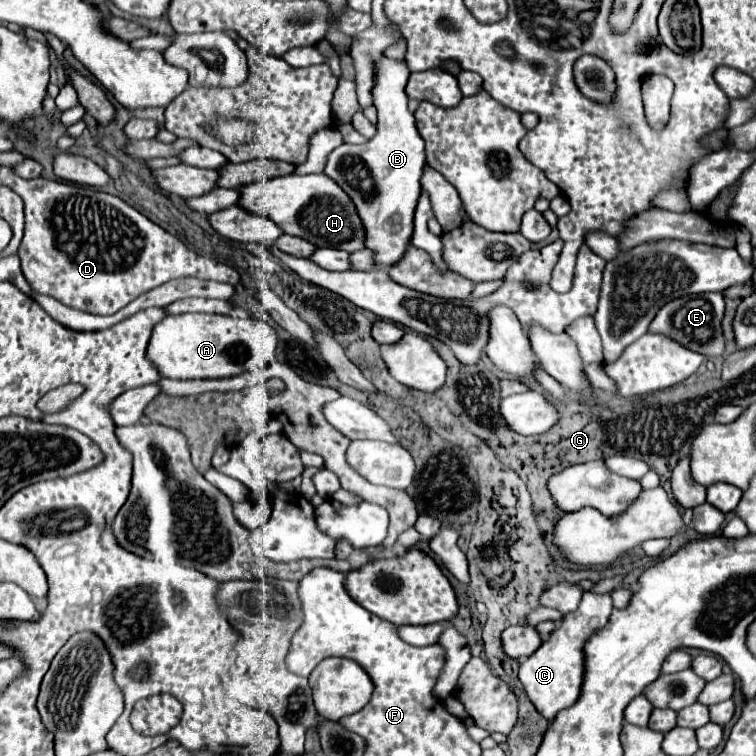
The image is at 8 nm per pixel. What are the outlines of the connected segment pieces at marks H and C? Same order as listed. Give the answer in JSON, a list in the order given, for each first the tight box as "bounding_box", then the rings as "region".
[{"bounding_box":[238,174,364,252],"region":[[[286,174],[266,182],[246,184],[240,190],[238,206],[250,214],[260,214],[274,220],[282,232],[300,236],[314,244],[316,248],[336,248],[346,252],[356,252],[364,248],[362,222],[358,220],[356,208],[346,192],[326,174]]]},{"bounding_box":[518,592,612,720],"region":[[[584,592],[580,606],[576,612],[570,612],[562,618],[560,626],[550,634],[542,646],[528,656],[526,660],[520,660],[518,678],[530,698],[530,702],[536,706],[536,710],[546,718],[552,720],[556,712],[572,706],[580,694],[582,686],[582,674],[584,674],[584,654],[582,644],[584,640],[594,634],[598,628],[602,628],[608,622],[608,616],[612,612],[612,600],[610,594],[592,594]]]}]

